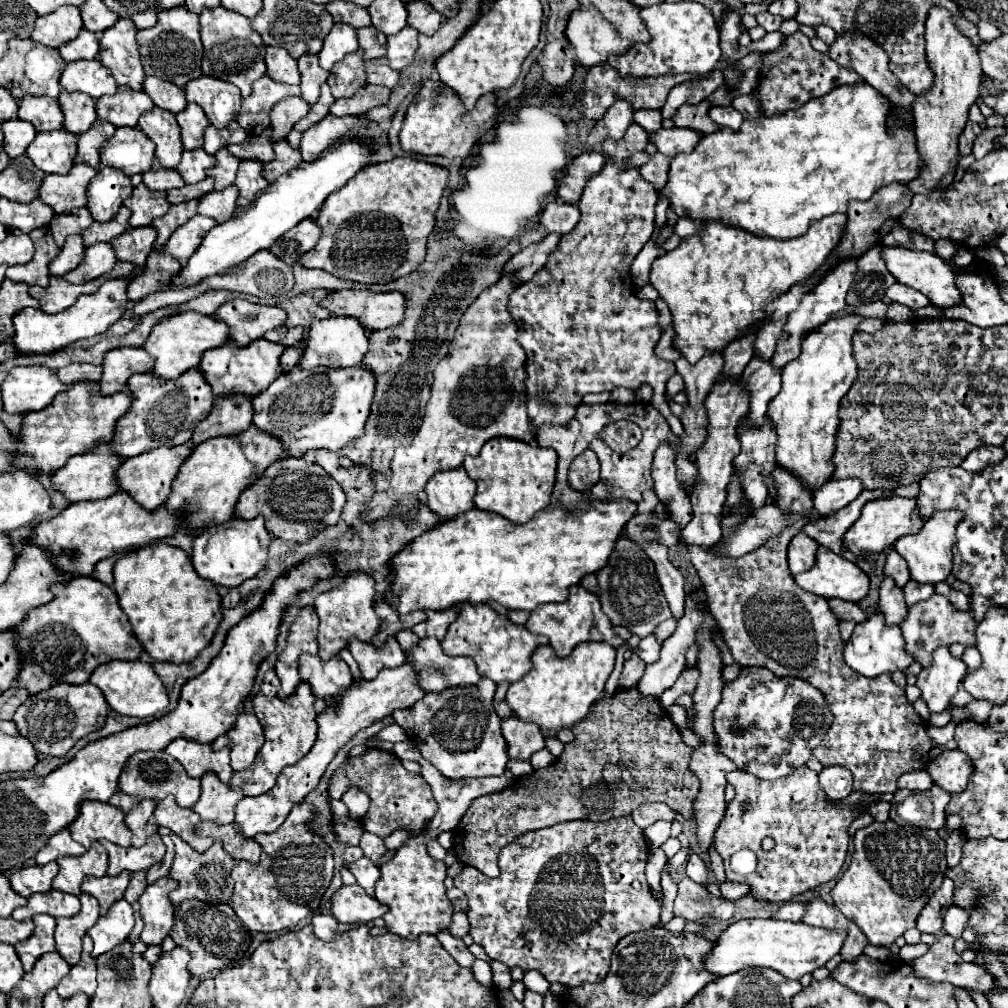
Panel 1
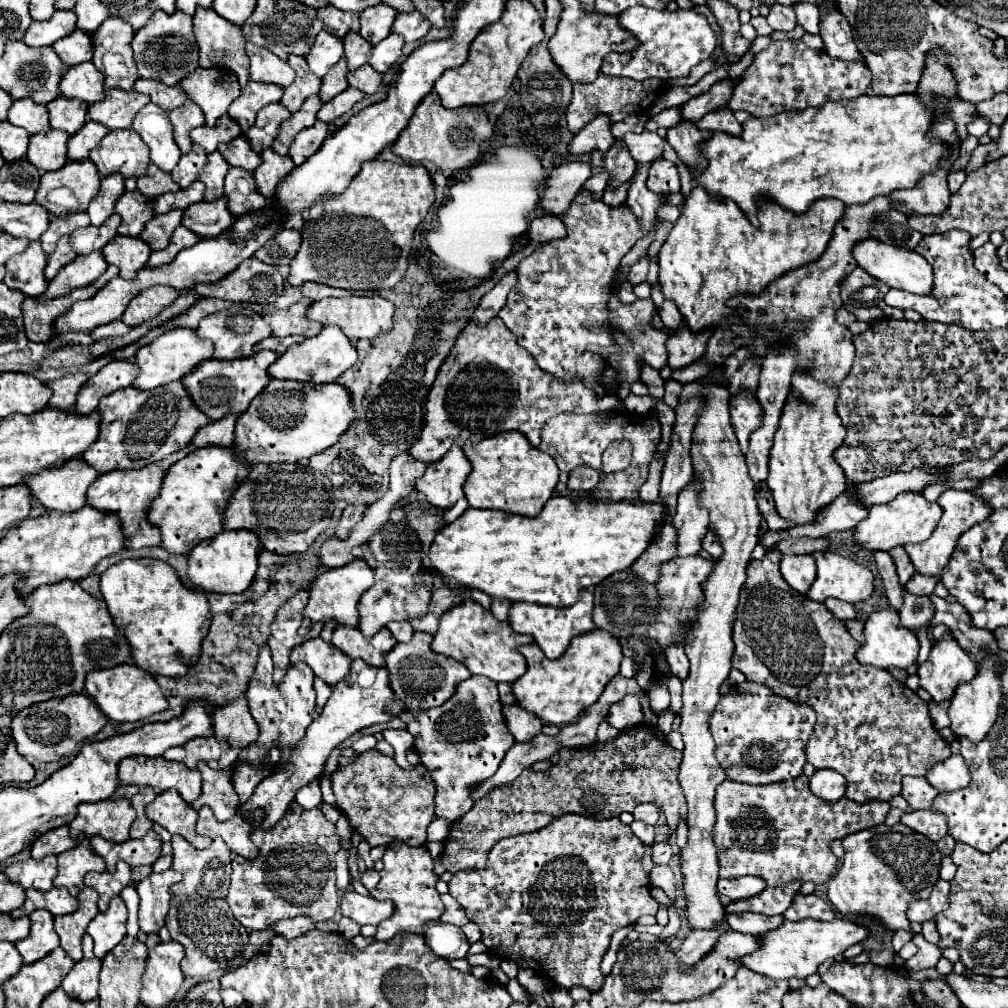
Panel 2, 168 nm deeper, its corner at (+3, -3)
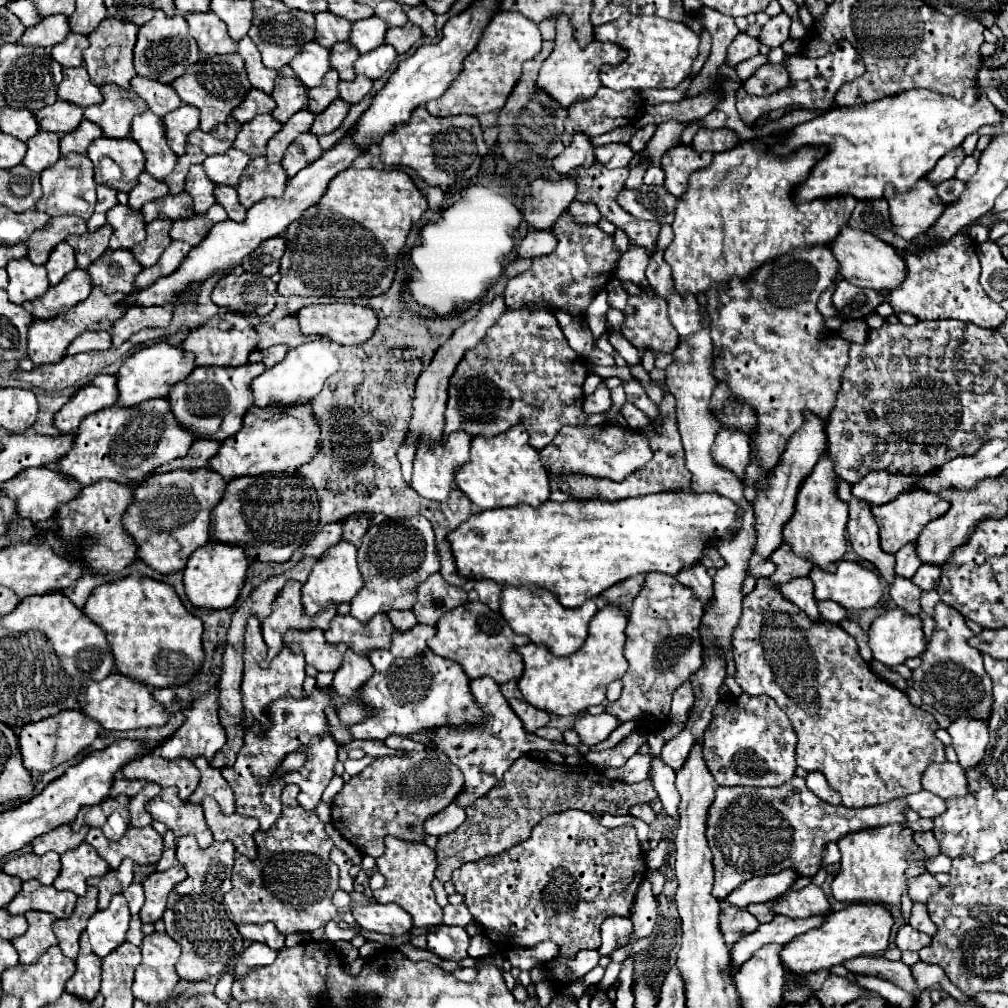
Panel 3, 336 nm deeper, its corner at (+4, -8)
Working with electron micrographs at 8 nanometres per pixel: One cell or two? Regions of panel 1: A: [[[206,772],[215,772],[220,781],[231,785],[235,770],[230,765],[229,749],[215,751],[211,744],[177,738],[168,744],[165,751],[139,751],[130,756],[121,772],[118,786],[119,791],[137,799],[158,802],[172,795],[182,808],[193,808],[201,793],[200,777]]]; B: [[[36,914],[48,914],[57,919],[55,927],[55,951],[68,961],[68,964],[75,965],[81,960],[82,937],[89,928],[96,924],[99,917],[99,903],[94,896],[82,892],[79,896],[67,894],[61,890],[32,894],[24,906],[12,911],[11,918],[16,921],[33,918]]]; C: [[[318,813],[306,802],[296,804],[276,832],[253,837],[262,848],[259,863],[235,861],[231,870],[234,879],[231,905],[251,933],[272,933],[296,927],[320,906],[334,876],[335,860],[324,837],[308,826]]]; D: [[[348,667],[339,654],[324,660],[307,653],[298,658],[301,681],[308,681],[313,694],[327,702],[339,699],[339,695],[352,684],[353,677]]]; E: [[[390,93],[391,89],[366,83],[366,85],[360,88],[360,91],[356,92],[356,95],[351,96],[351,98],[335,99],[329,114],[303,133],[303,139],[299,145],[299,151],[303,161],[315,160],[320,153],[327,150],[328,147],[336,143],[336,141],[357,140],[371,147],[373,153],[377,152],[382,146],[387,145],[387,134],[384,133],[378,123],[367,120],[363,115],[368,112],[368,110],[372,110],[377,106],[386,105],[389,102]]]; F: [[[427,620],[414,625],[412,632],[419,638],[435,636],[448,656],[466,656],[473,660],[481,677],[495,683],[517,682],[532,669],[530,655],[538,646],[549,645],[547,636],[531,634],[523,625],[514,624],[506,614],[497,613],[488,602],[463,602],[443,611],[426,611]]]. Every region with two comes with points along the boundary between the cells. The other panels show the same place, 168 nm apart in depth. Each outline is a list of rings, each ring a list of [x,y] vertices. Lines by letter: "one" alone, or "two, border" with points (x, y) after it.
A: two, border (165, 750), (189, 775), (196, 776), (199, 779)
B: two, border (79, 897), (80, 906), (78, 911), (74, 915), (61, 916), (57, 919)
C: one
D: one
E: two, border (329, 114), (337, 116), (362, 115)
F: two, border (458, 606), (456, 608), (456, 617), (447, 628), (441, 641)

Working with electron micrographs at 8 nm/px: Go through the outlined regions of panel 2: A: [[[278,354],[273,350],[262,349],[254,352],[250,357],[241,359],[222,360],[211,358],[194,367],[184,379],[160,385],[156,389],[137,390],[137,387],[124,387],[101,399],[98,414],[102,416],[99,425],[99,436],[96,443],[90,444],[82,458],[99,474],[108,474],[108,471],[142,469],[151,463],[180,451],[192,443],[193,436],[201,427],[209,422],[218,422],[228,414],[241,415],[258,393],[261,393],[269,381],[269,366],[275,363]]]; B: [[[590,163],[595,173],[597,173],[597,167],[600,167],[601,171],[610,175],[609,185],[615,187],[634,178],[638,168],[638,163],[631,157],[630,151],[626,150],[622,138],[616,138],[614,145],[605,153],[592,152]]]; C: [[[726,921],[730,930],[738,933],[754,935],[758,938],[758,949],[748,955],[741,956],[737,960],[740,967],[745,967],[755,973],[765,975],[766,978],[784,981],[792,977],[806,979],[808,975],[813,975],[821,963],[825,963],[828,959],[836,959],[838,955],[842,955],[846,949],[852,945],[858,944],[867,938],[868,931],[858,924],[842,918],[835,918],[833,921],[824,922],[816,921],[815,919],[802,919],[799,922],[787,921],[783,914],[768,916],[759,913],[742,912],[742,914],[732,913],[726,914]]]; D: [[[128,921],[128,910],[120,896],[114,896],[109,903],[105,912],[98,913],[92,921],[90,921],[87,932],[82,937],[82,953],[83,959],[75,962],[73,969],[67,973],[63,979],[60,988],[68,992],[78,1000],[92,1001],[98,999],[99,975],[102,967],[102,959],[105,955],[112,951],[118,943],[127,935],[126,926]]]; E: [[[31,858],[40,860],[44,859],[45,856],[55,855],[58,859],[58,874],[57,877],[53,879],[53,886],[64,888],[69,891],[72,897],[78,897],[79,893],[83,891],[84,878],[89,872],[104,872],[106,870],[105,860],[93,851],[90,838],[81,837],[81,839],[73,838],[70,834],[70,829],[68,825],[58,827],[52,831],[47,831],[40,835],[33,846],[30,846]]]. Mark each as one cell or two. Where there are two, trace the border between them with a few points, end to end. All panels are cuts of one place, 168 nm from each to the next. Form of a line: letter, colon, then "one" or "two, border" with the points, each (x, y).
A: two, border (181, 380), (184, 389), (193, 403), (210, 421)
B: one
C: two, border (786, 920), (771, 930), (757, 937)
D: two, border (86, 932), (92, 939), (93, 952), (101, 959)
E: two, border (80, 839), (74, 847), (64, 850), (57, 856)

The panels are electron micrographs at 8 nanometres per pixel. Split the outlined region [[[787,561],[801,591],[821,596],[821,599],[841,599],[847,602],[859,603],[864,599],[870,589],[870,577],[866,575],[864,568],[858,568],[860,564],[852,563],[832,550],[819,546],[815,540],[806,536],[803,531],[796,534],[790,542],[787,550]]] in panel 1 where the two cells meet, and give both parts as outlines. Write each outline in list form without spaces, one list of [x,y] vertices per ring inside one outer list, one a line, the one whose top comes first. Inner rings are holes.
[[[803,531],[796,534],[787,550],[787,561],[791,574],[800,575],[814,567],[818,543],[806,536]]]
[[[819,546],[814,567],[800,575],[793,575],[793,578],[801,591],[821,596],[821,599],[836,598],[859,603],[867,596],[871,586],[870,577],[866,575],[864,568],[860,570],[859,566],[860,564],[852,563],[832,550]]]

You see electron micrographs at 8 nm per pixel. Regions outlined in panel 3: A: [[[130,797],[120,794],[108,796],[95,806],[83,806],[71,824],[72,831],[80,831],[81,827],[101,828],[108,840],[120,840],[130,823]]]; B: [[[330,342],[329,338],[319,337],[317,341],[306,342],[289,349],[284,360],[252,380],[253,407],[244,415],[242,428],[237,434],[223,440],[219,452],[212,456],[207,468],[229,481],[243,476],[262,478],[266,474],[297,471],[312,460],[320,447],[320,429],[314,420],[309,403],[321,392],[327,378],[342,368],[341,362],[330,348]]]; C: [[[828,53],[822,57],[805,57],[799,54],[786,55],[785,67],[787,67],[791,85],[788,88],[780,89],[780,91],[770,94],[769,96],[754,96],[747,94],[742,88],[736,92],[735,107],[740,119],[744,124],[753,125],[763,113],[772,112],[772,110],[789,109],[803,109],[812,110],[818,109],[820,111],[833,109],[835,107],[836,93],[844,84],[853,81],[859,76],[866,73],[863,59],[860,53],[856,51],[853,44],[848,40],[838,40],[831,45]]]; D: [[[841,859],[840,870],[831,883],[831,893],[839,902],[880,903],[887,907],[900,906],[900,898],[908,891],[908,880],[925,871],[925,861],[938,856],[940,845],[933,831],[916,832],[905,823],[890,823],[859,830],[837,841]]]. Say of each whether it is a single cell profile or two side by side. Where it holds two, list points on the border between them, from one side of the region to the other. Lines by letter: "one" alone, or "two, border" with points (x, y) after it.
A: one
B: two, border (308, 403), (286, 406), (269, 405), (262, 408), (253, 407)
C: one
D: two, border (914, 831), (911, 837), (913, 842), (922, 851), (925, 860)

